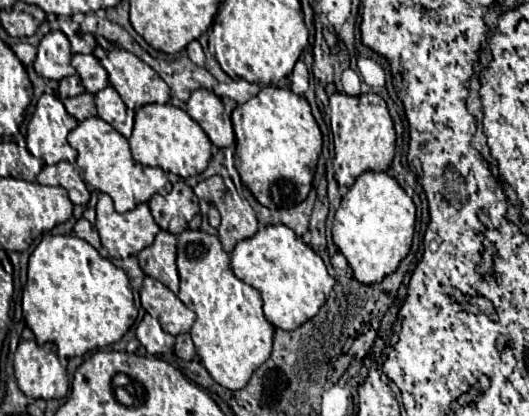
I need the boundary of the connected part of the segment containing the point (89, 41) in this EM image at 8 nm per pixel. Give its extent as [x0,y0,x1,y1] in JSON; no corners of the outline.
[69,33,97,54]

